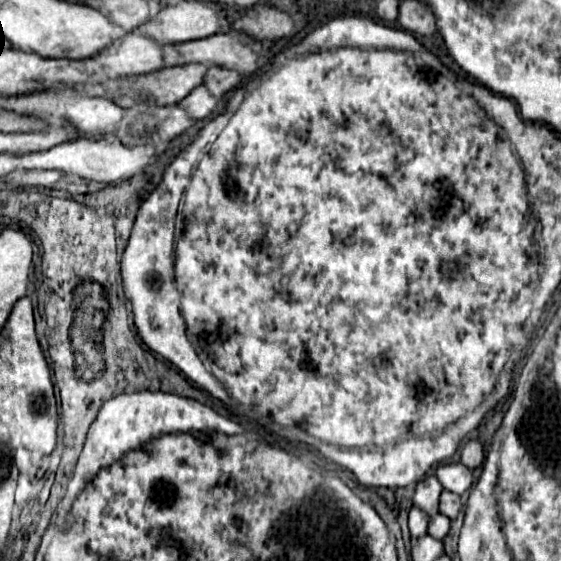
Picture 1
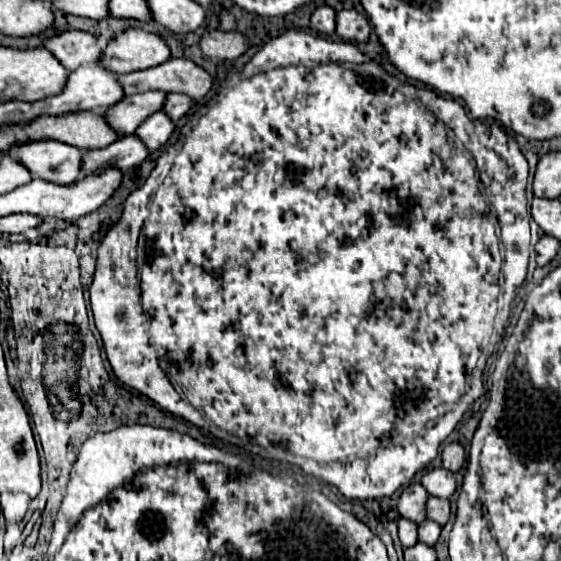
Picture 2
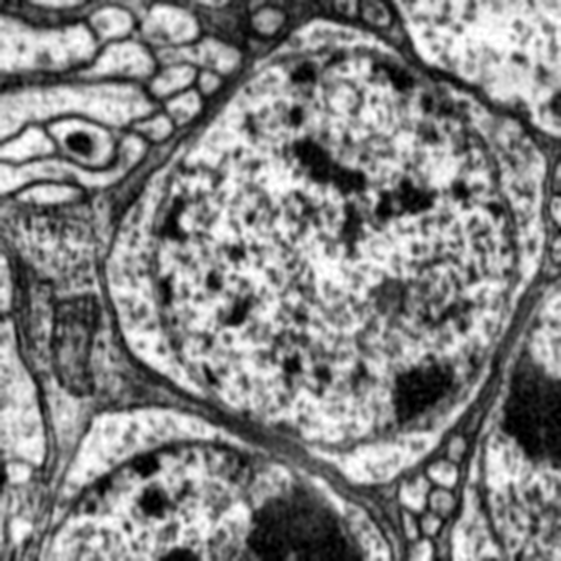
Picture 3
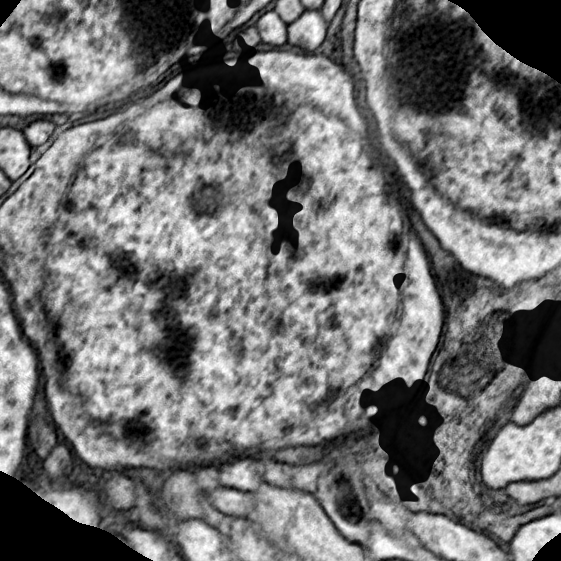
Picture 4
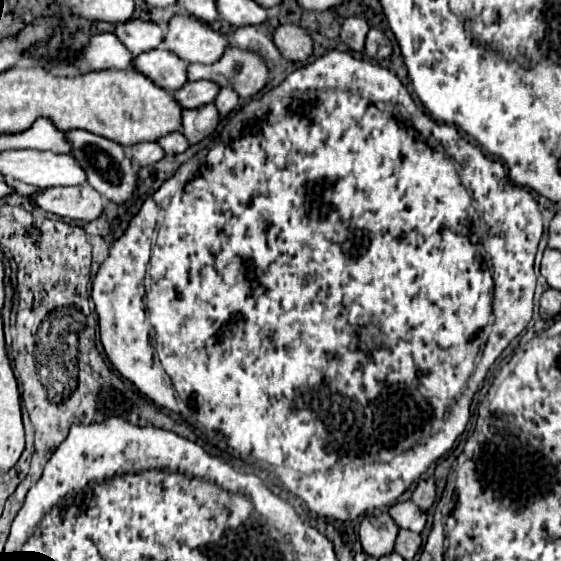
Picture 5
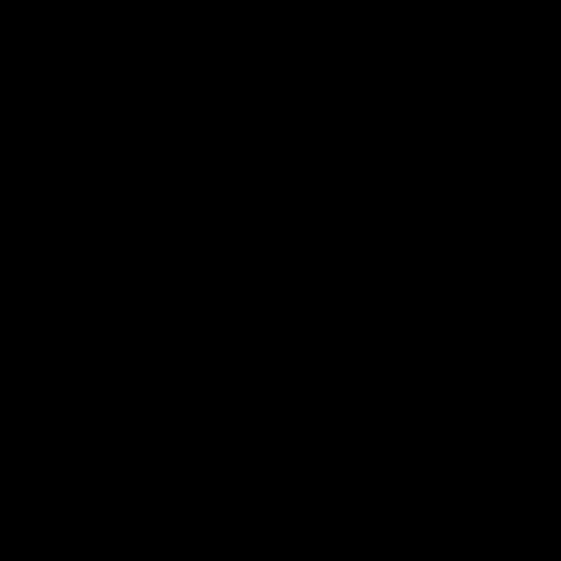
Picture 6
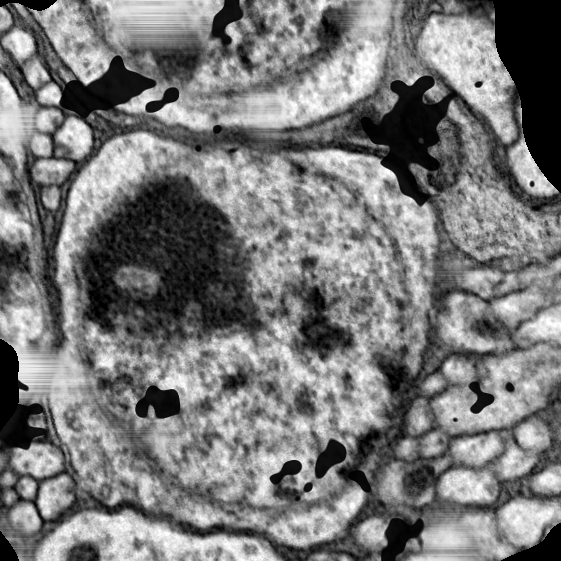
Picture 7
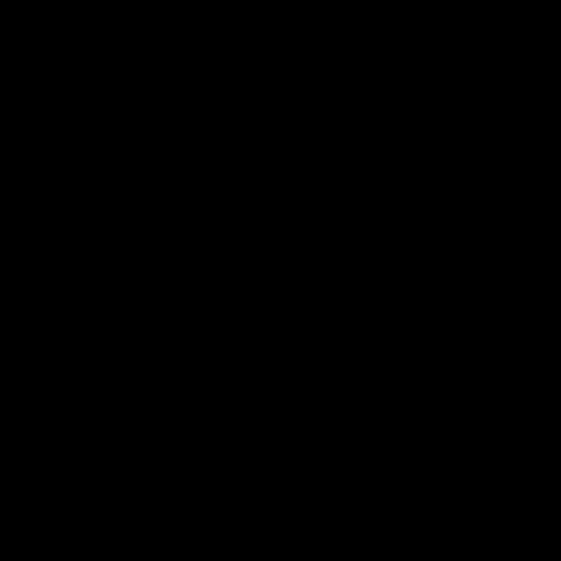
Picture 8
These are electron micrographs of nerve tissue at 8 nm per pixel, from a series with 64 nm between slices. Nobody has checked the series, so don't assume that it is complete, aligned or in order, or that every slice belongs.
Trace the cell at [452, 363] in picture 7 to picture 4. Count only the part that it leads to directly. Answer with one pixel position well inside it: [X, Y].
[305, 476]

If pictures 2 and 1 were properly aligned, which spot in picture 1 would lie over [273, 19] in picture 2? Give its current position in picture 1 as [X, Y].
[334, 0]

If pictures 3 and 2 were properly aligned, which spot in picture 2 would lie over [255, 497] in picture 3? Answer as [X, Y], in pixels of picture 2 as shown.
[252, 514]

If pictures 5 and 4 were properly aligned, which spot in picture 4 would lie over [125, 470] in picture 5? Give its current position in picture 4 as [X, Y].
[486, 220]

